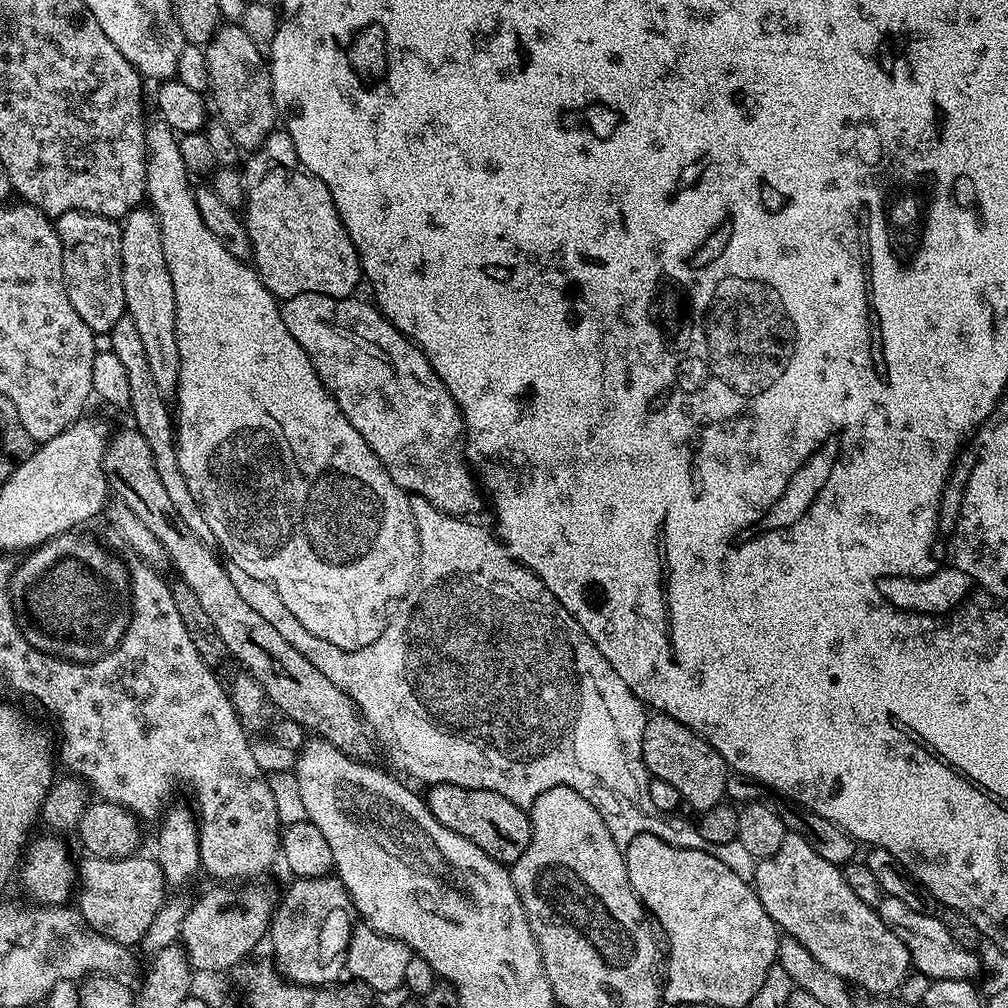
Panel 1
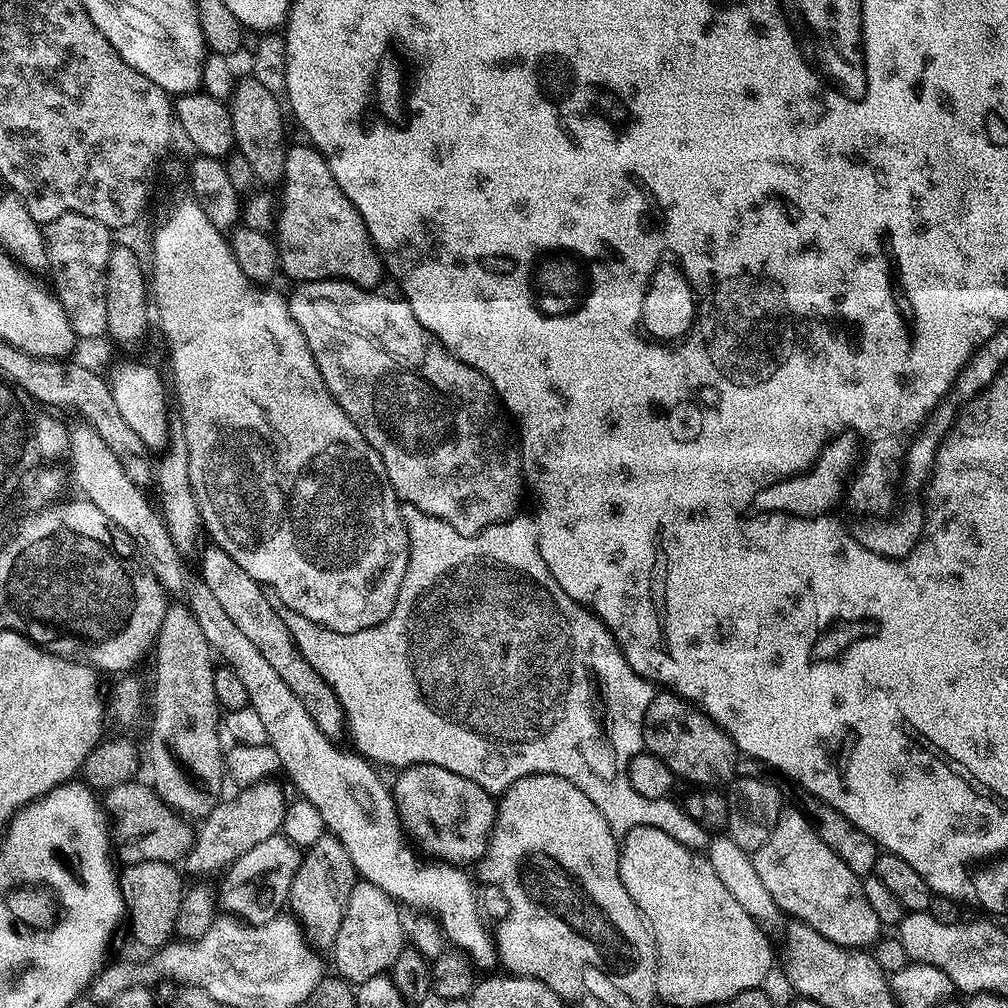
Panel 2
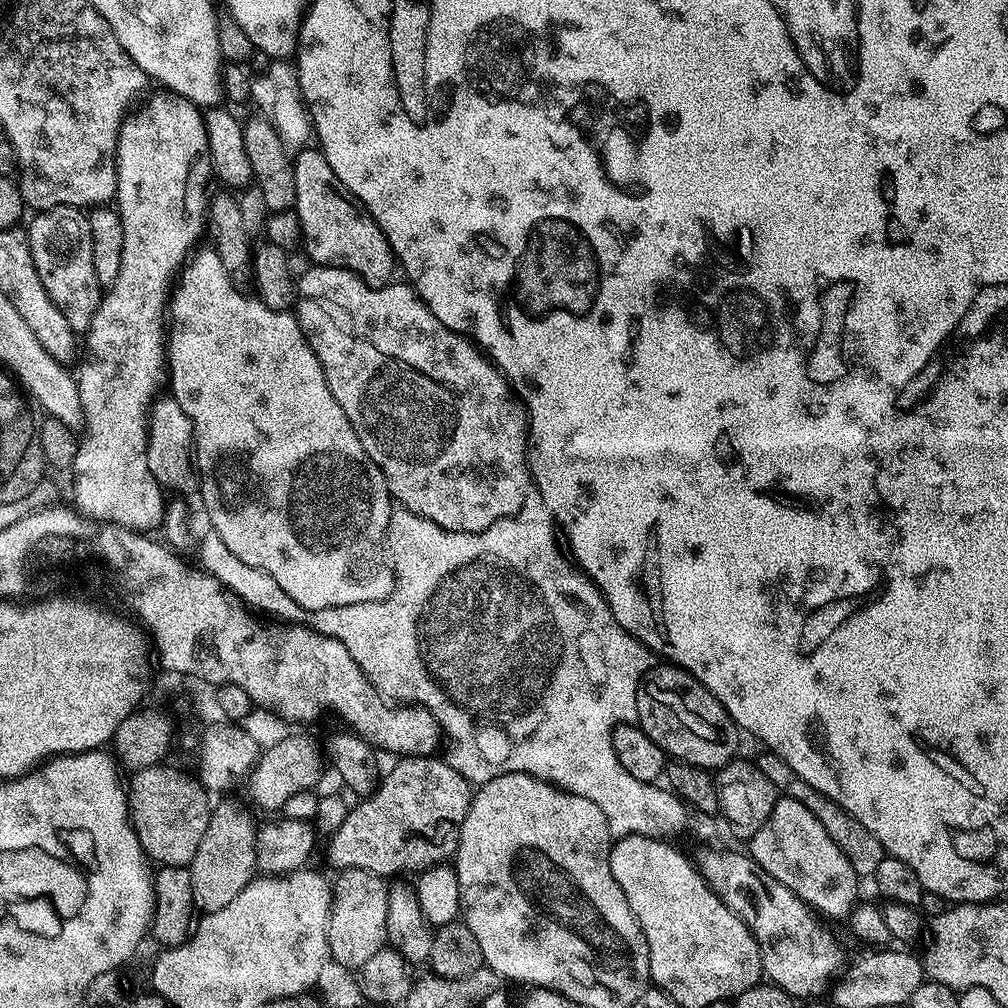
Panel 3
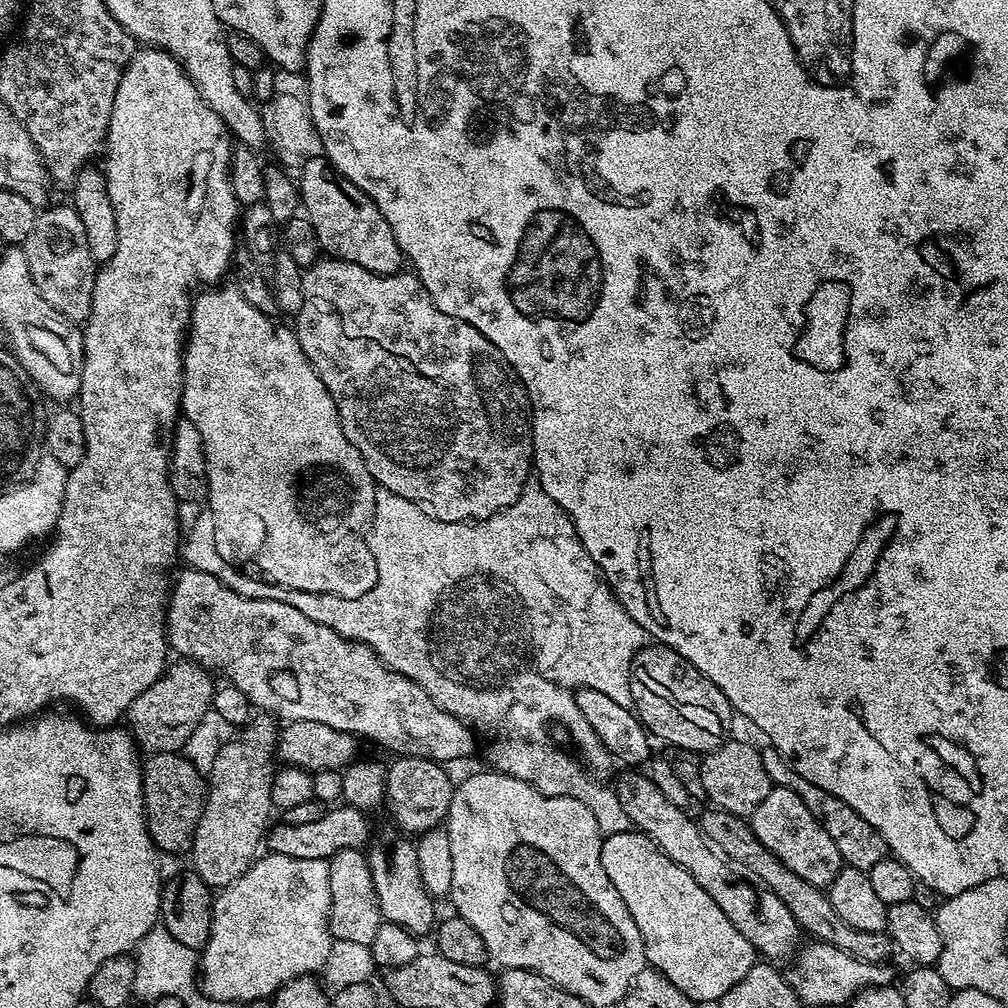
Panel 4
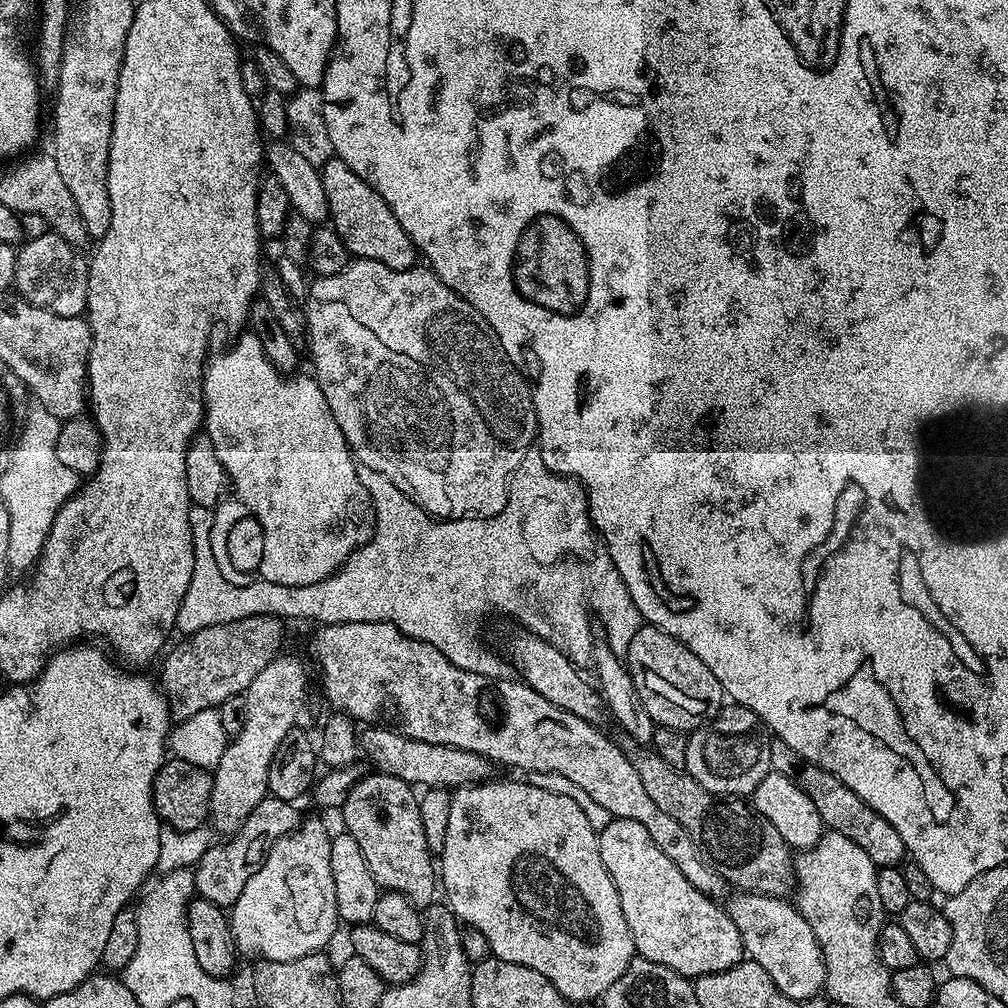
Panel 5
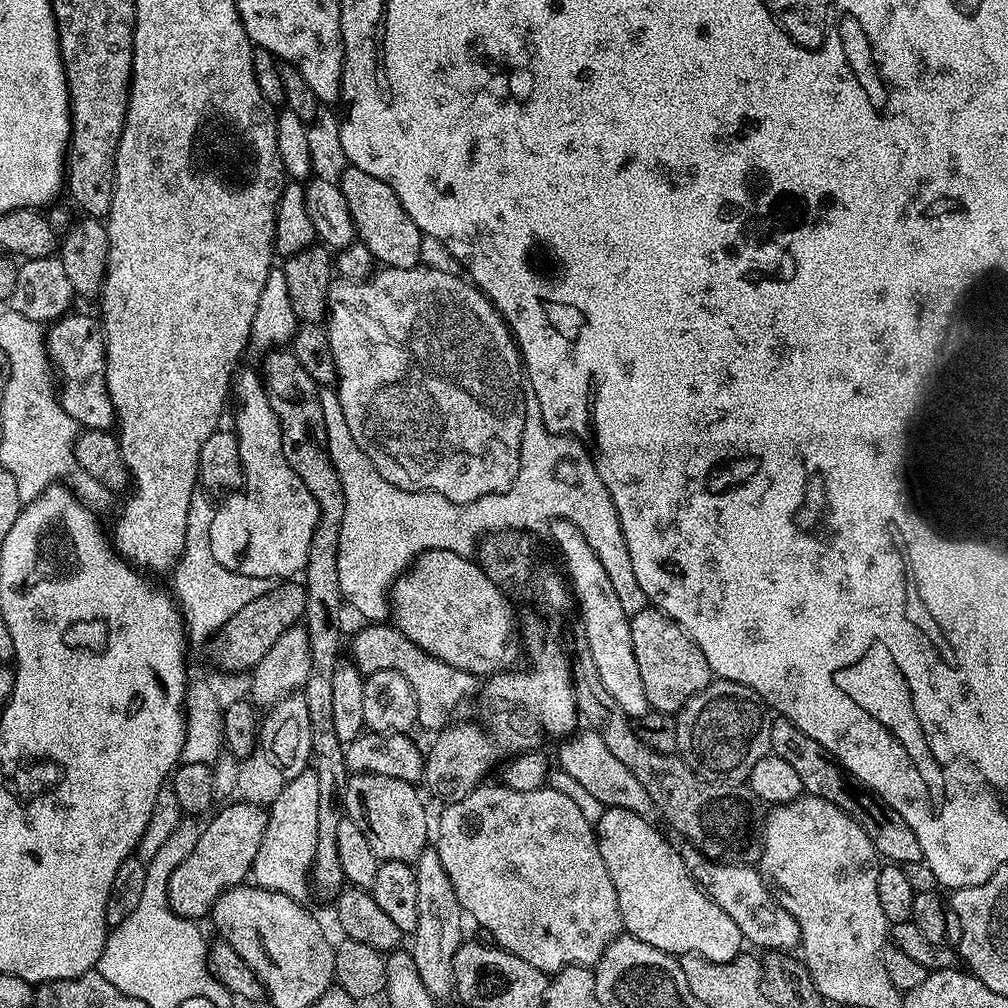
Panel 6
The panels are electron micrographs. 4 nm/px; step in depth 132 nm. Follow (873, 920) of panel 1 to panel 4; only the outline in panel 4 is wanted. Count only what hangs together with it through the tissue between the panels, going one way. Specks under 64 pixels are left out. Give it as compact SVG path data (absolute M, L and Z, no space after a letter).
M774 786L758 802L758 806L753 810L750 823L758 842L766 846L766 850L774 853L798 878L810 882L818 889L827 889L832 883L832 879L840 873L842 861L838 854L838 846L834 846L834 838L822 830L822 826L806 810L806 802L794 794L794 790Z

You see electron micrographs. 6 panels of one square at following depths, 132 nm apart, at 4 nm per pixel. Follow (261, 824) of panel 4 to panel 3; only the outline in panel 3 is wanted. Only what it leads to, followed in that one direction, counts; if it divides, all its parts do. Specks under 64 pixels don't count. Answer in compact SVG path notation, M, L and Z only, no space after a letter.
M217 803L212 810L212 817L206 826L202 846L194 854L187 870L190 874L190 894L192 906L197 913L207 914L230 906L230 901L238 898L242 890L257 875L255 856L257 825L239 812L232 804Z

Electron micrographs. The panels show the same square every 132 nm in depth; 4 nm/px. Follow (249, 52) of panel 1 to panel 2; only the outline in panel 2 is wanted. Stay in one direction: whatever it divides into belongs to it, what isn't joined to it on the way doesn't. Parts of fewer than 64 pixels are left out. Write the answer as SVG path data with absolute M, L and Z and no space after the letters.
M251 74L245 75L245 80L237 79L235 81L235 87L232 89L232 94L230 97L230 103L228 104L228 113L230 114L230 122L234 128L234 138L236 143L234 145L235 151L238 151L242 154L242 158L246 158L246 162L250 162L250 170L254 170L257 181L264 186L272 186L268 184L277 183L278 177L283 173L284 163L286 162L286 143L284 144L284 112L285 109L282 107L280 109L280 104L278 101L277 93L266 90L266 86L262 86L262 82L258 82Z

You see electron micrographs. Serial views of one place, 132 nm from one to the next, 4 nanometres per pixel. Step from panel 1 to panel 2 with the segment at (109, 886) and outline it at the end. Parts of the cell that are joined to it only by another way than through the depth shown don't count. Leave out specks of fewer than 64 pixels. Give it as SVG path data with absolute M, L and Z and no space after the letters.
M138 862L119 869L118 881L124 900L126 924L132 927L132 936L144 948L159 950L173 939L180 903L186 893L186 885L180 877L181 869L172 862Z

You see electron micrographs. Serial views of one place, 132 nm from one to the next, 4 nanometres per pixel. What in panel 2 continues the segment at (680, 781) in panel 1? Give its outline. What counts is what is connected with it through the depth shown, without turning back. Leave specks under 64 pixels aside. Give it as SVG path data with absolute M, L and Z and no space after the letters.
M671 690L657 691L652 697L644 715L644 747L649 755L664 762L676 778L689 780L692 786L724 786L736 776L735 742L696 705Z

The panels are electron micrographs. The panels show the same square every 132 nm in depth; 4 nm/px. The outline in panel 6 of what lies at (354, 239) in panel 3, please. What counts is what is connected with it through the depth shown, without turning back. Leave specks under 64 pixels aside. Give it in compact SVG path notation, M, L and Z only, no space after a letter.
M349 166L342 174L339 186L342 198L346 198L359 243L370 250L373 261L386 268L414 268L421 263L420 227L412 221L410 214L406 214L402 202L398 202L398 194L394 194L390 185L372 174L366 174L366 170Z

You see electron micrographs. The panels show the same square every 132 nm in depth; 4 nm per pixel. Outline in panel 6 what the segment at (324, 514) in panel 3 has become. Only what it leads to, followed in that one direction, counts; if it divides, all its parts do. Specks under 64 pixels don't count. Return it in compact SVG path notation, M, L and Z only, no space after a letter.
M241 371L234 380L234 400L240 409L236 412L236 425L234 431L238 442L238 454L242 458L244 467L244 486L250 486L250 504L252 508L260 508L260 518L248 518L247 525L251 529L251 545L248 553L247 569L254 574L254 580L265 582L279 581L281 578L292 578L295 574L303 573L308 564L310 554L310 540L314 538L316 523L320 520L318 502L306 486L302 486L302 478L290 470L286 458L282 458L282 434L278 426L278 418L264 392L264 381L259 375L252 372Z

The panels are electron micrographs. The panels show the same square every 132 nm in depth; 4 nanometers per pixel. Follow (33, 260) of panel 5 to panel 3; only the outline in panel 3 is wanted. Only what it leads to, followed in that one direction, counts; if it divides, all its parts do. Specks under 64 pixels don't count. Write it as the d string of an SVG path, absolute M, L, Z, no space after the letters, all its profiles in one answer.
M55 208L49 212L37 212L31 218L32 221L27 221L29 224L26 235L30 254L34 258L34 268L38 270L38 278L42 278L46 294L50 294L54 306L62 314L62 318L66 318L73 332L87 333L102 299L102 285L98 282L98 274L94 274L94 242L90 238L88 216L78 208Z

